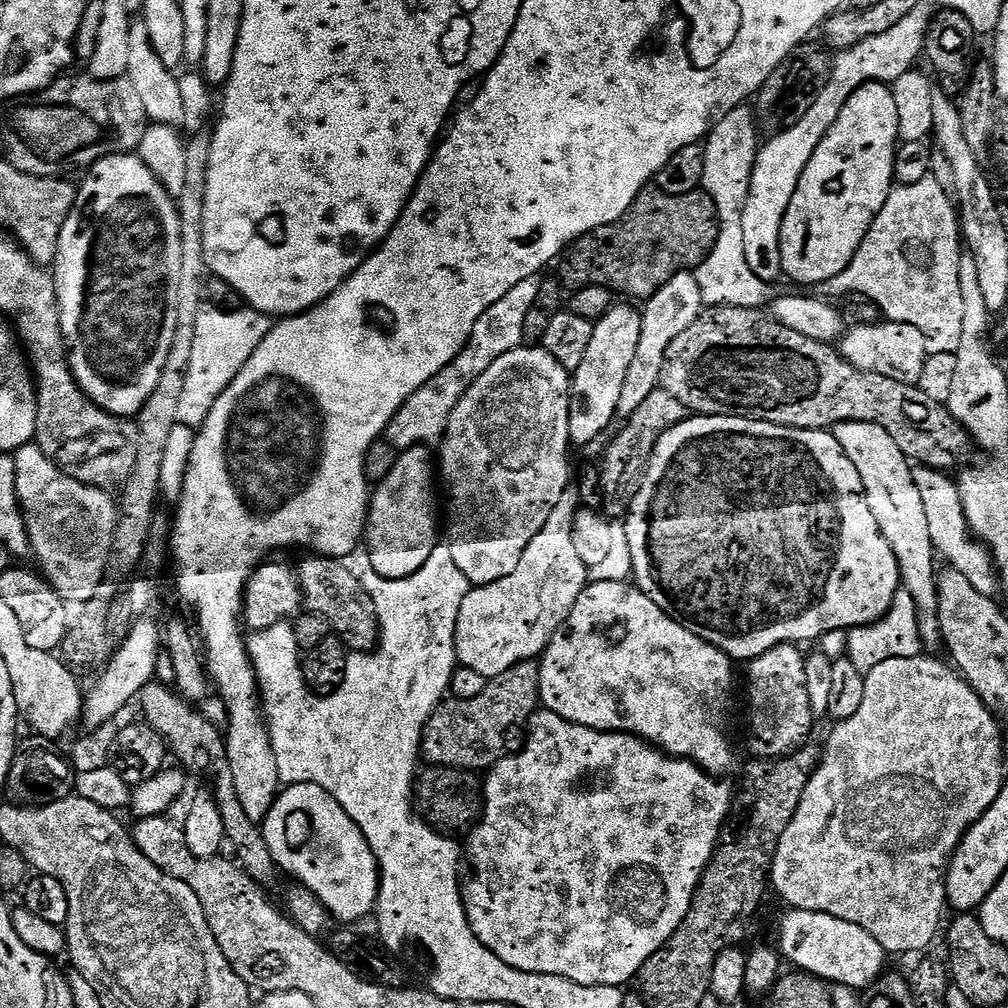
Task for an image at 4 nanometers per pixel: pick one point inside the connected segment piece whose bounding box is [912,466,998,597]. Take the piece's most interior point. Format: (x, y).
(950, 537)

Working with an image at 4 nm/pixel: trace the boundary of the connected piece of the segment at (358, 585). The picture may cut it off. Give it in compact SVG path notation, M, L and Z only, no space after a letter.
M308 554L310 556L306 557L304 561L301 562L300 568L298 567L298 575L300 578L300 593L304 596L304 602L303 602L303 607L305 609L308 608L310 611L313 612L314 615L316 616L321 616L322 619L325 620L326 623L329 624L331 631L335 633L335 635L340 637L340 641L344 643L345 649L349 653L352 654L368 654L373 651L379 645L380 642L380 619L378 618L378 614L376 613L376 607L374 606L374 602L370 598L370 594L368 591L364 589L364 585L362 583L361 577L358 575L357 577L355 576L354 573L351 572L350 569L347 568L346 565L347 563L341 562L339 559L336 558L329 558L323 554Z

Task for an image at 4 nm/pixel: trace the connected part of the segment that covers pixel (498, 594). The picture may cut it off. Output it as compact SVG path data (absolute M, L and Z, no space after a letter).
M575 491L564 492L562 498L558 498L558 506L550 510L546 526L542 526L542 530L534 534L534 542L526 546L522 562L518 562L518 570L498 582L473 587L466 594L456 623L456 658L463 667L478 670L478 674L489 678L501 676L523 660L536 660L548 647L556 631L564 625L574 602L578 602L582 590L590 583L590 570L582 558L578 558L578 550L574 550L572 523L580 507Z

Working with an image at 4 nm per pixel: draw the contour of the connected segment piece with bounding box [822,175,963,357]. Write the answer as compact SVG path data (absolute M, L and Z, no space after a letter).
M933 175L922 178L922 182L902 184L893 187L886 198L886 206L874 218L862 246L854 254L850 266L842 270L827 284L823 285L825 297L848 296L857 292L868 300L873 300L887 319L893 324L918 326L928 343L928 351L933 357L955 353L958 338L962 334L962 291L959 286L959 262L962 255L961 225L954 200Z

